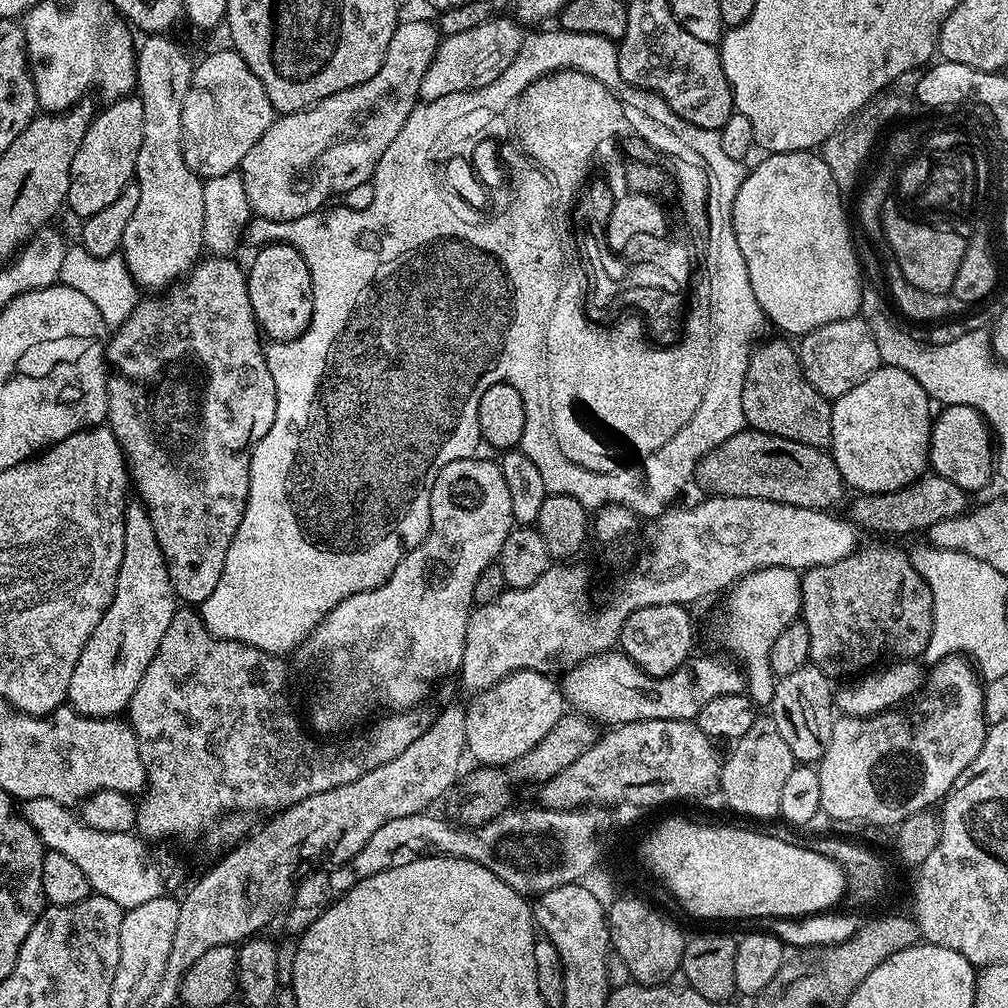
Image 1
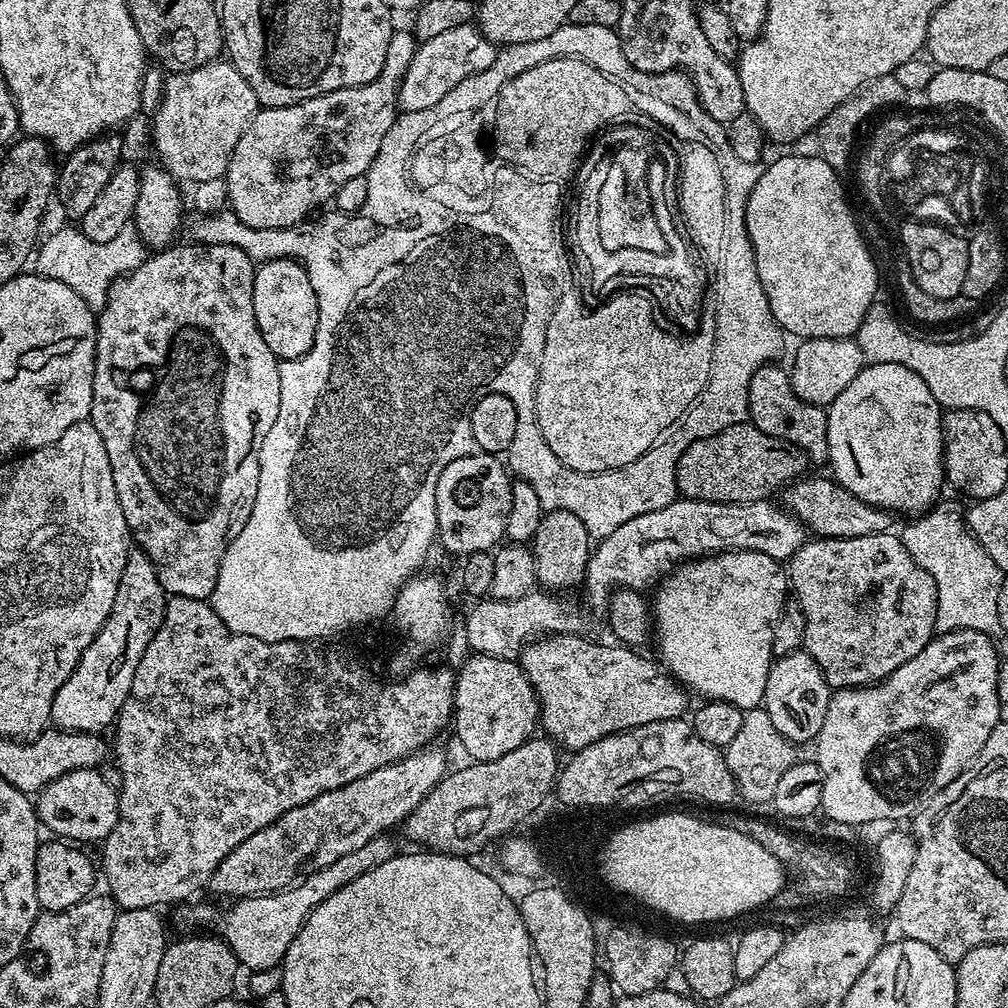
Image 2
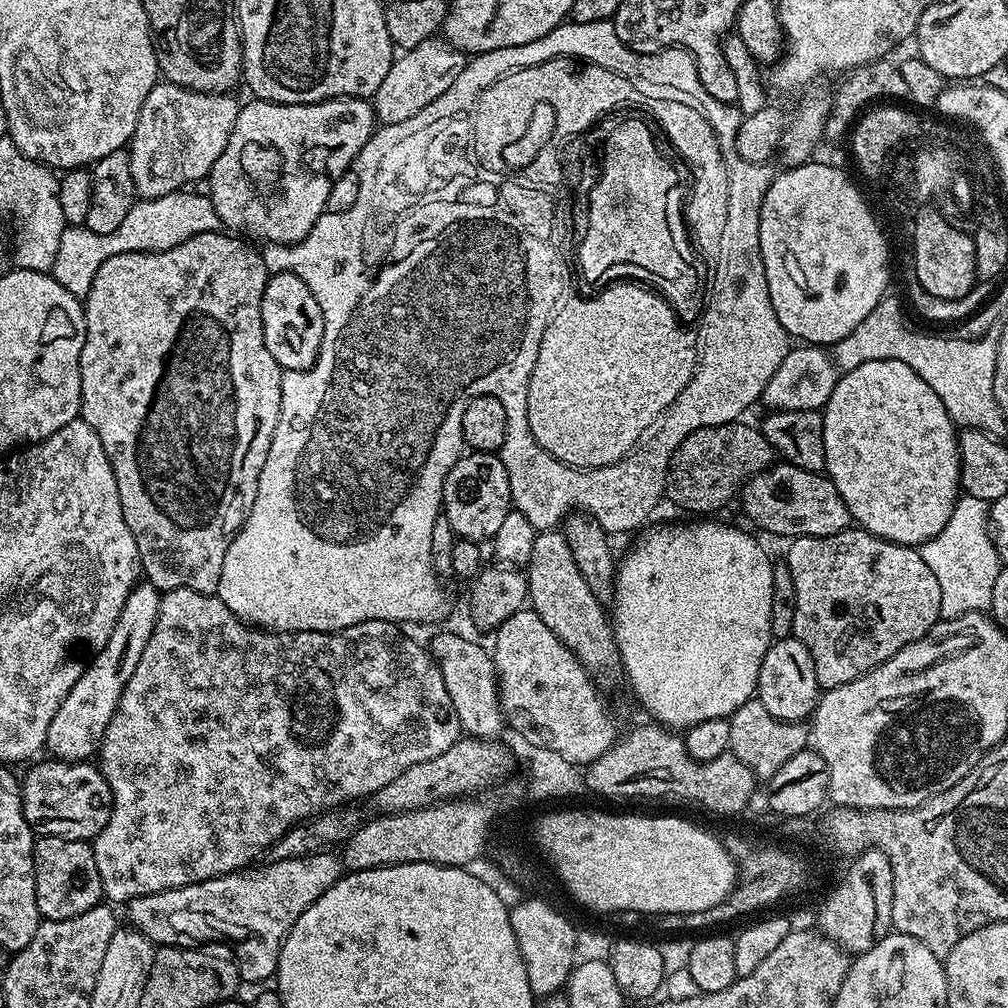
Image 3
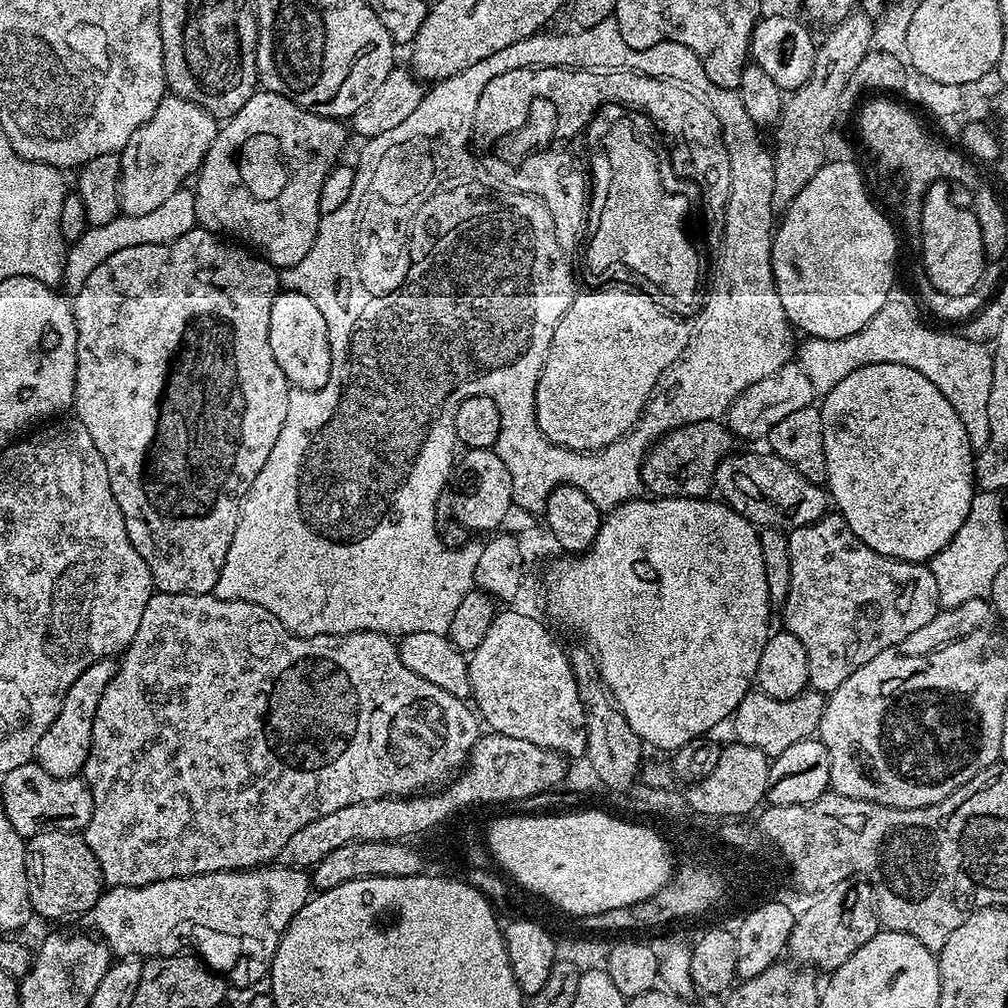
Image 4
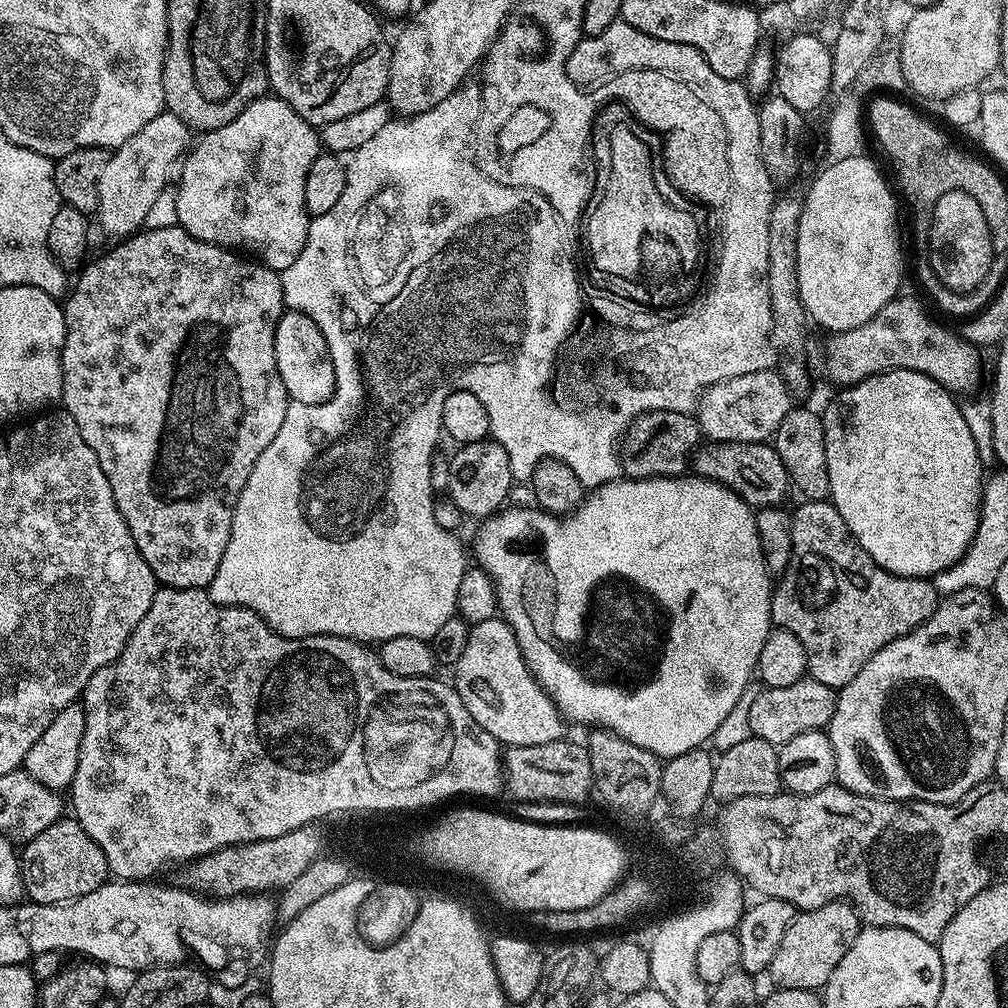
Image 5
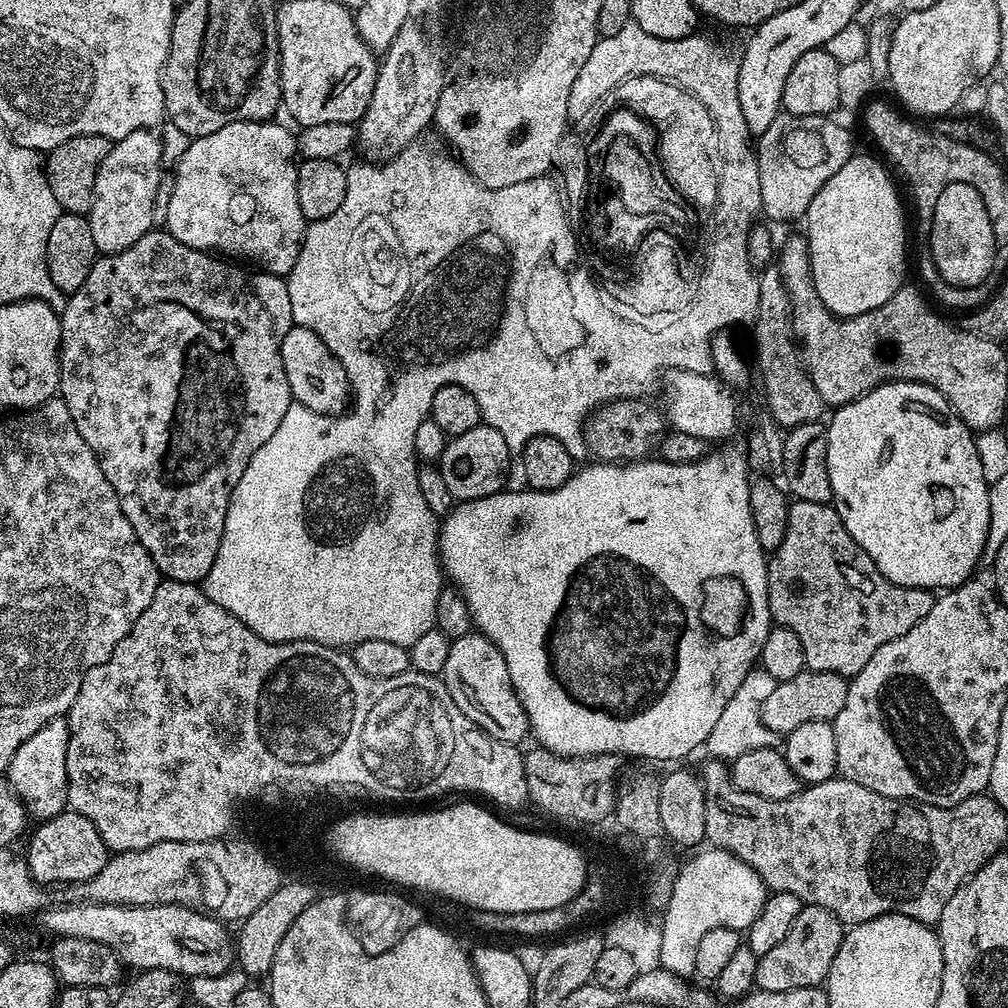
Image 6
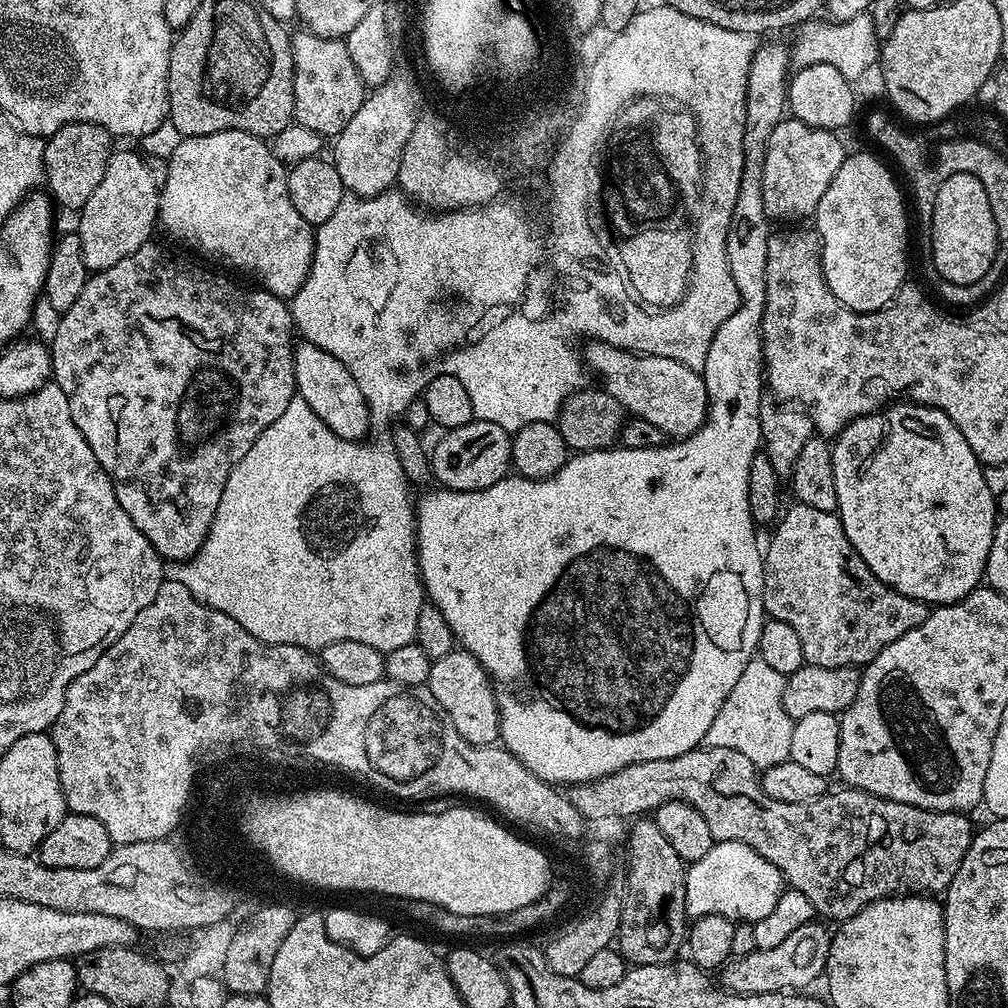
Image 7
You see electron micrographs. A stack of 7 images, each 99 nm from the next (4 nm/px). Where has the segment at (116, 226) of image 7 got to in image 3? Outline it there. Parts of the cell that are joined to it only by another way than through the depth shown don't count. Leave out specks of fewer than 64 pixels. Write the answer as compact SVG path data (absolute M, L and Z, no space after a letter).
M157 82L152 87L150 94L146 94L146 102L142 102L142 110L138 114L136 129L130 141L130 172L134 174L137 197L157 199L207 177L214 162L218 162L222 150L226 150L226 142L240 113L241 105L236 104L234 97L222 92L195 92L167 82Z

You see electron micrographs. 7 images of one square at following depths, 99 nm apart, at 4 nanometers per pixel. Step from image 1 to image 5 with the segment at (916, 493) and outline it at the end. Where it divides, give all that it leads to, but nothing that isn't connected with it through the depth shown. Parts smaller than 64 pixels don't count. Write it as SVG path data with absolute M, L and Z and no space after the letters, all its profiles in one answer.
M704 442L693 452L690 468L704 480L713 480L724 488L729 488L754 510L783 505L783 500L787 498L788 492L790 493L786 466L782 458L778 458L775 447L768 442Z

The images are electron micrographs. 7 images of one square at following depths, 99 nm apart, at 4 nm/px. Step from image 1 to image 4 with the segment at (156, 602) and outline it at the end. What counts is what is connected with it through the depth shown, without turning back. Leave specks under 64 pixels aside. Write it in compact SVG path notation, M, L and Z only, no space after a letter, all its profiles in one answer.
M109 658L92 664L78 679L74 686L66 690L66 702L62 702L62 710L58 710L58 718L50 722L50 730L42 734L36 747L35 763L46 770L46 774L54 774L54 778L70 778L80 776L84 771L84 763L90 754L90 738L94 730L94 714L98 714L98 702L102 698L102 690L110 682L113 672L116 670L117 661Z

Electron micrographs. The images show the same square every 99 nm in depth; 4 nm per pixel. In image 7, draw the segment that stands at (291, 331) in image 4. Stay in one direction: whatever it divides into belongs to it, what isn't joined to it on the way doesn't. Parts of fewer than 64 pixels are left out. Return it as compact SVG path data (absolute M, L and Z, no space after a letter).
M300 342L295 345L292 357L294 358L294 378L296 379L296 391L299 396L326 422L334 434L338 434L347 440L363 441L368 432L370 417L368 404L360 392L360 387L355 382L350 370L346 368L333 354L320 349L316 345Z

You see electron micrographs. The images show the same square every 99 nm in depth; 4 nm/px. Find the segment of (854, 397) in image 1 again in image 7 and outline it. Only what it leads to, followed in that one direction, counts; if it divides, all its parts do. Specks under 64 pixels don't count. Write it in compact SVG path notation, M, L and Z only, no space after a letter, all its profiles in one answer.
M893 402L878 412L871 412L869 416L860 416L856 420L851 420L839 436L835 437L832 444L832 465L834 466L834 490L838 490L836 512L846 530L846 538L850 538L850 546L858 550L862 562L870 566L870 570L882 583L929 606L956 604L962 598L966 598L966 594L981 587L998 523L998 500L990 490L990 486L986 486L984 468L974 454L974 450L970 450L970 442L962 438L962 430L958 430L958 426L950 422L950 418L943 410L931 408L925 404Z

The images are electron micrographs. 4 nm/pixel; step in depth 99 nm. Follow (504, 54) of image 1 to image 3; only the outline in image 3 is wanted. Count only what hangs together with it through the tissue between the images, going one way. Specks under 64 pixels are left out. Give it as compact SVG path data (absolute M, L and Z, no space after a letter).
M433 38L422 42L422 46L414 46L401 51L393 59L386 78L382 78L382 86L378 86L376 95L371 97L370 103L377 121L385 125L406 122L406 118L414 118L418 110L426 110L426 106L430 106L434 98L450 90L454 78L462 74L468 61L469 57L465 53L459 48L452 47L443 38Z

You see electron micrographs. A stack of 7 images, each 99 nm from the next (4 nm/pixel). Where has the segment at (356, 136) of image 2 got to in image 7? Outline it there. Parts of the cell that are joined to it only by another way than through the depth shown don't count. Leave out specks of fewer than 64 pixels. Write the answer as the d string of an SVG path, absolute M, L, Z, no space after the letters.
M222 130L221 132L206 134L205 136L189 136L181 141L178 148L174 150L172 156L166 160L166 166L168 166L168 169L165 170L164 180L162 176L162 183L158 188L158 195L160 198L158 224L161 229L164 227L174 239L181 240L181 242L184 243L186 247L193 248L194 251L201 252L202 255L209 256L210 259L217 260L218 263L225 264L225 266L228 268L237 268L238 271L245 272L245 274L248 276L253 276L253 278L256 279L253 281L255 281L259 287L263 288L265 292L269 292L270 294L274 294L275 296L279 296L281 298L291 298L298 294L298 290L302 284L306 282L307 274L310 272L311 268L312 255L314 254L315 250L314 228L313 225L310 225L306 222L306 218L302 218L302 214L298 214L298 210L294 210L294 202L290 202L290 194L288 193L288 168L278 158L274 158L271 147L269 147L269 145L265 143L261 137L255 136L254 134L246 134L242 130Z

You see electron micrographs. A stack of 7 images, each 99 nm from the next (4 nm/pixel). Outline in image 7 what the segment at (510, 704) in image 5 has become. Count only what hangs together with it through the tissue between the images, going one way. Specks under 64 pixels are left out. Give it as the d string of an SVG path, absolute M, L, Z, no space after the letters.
M453 650L432 662L428 683L430 694L434 694L440 711L445 712L454 722L454 730L471 744L495 745L500 736L500 711L496 695L492 693L492 682L488 671L481 666L478 658L469 652Z

